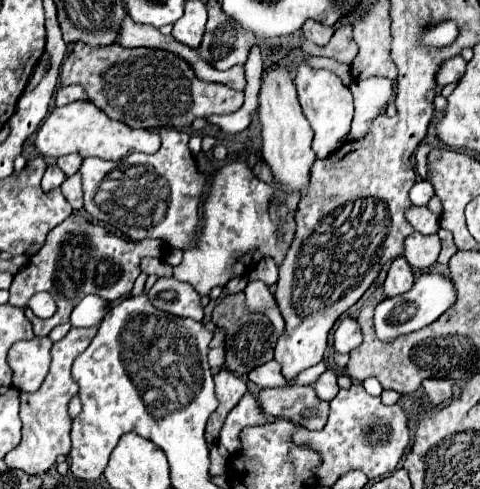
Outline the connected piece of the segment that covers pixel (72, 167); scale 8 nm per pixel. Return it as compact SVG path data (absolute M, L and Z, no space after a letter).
M68 154L68 156L60 156L60 158L56 160L56 164L62 168L62 172L64 172L66 176L72 176L72 174L76 174L76 172L80 170L82 158L76 156L76 154Z

